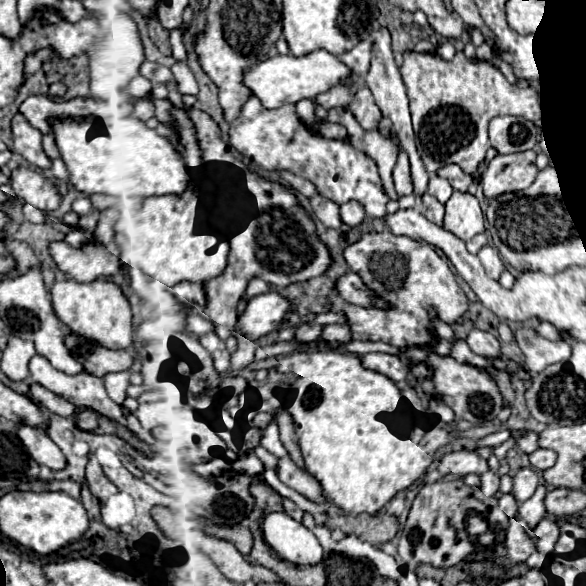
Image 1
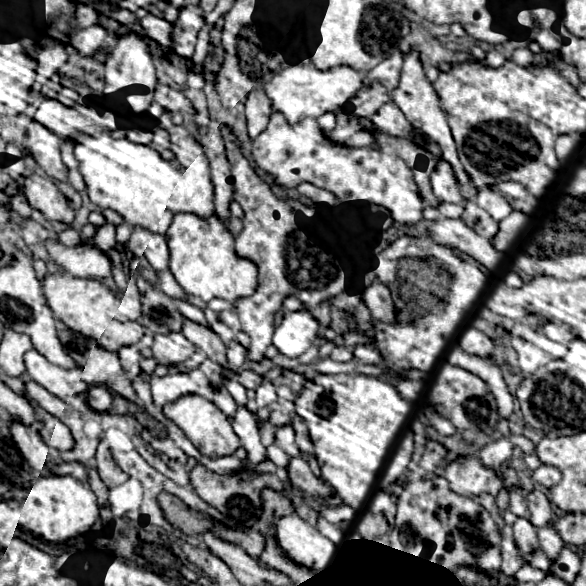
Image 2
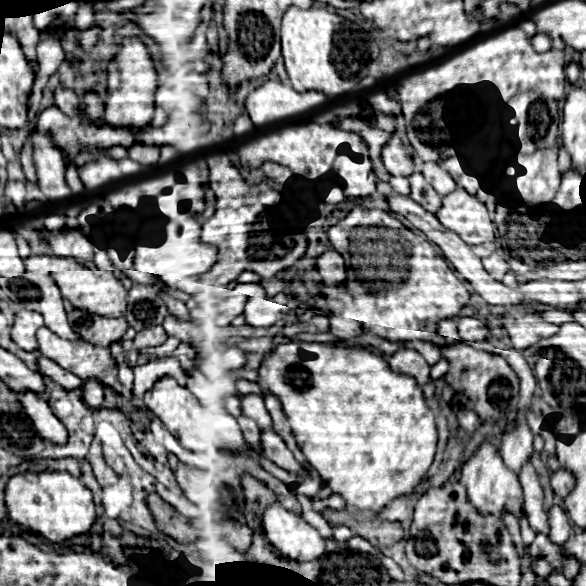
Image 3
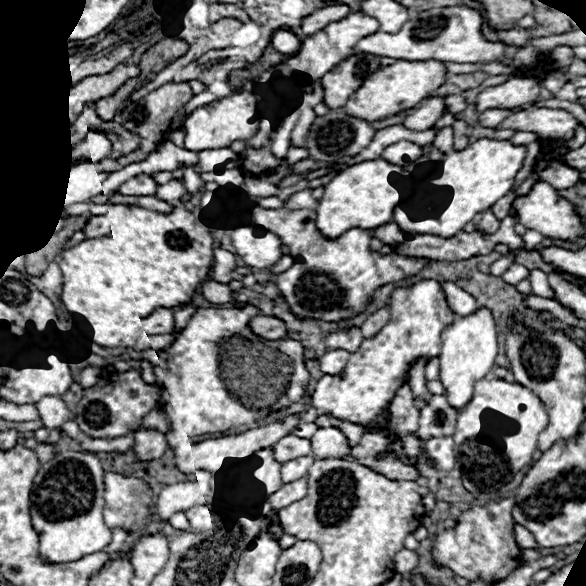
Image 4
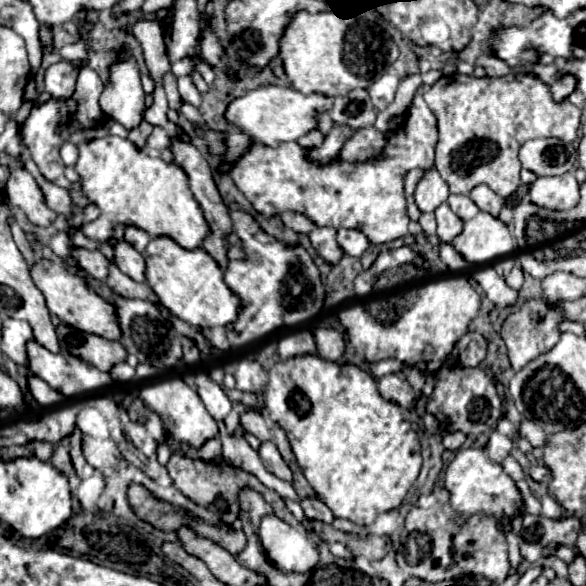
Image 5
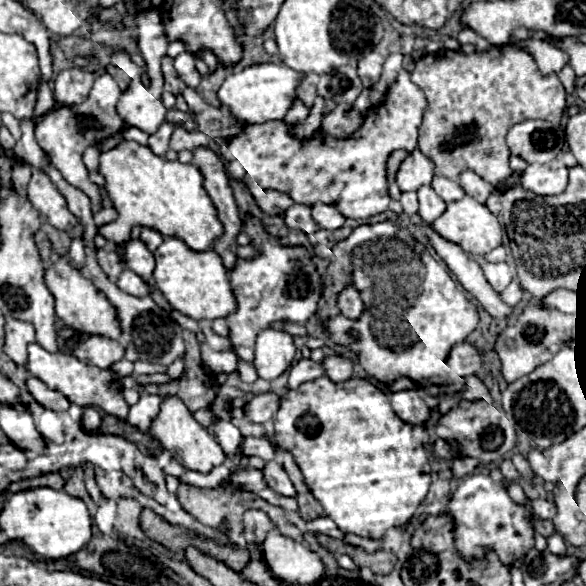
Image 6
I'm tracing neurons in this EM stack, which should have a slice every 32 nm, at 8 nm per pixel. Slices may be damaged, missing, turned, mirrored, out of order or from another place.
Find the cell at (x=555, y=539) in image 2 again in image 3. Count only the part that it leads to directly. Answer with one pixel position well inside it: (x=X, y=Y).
(x=570, y=565)

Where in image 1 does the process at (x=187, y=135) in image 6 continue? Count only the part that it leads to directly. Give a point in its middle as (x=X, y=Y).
(x=145, y=111)

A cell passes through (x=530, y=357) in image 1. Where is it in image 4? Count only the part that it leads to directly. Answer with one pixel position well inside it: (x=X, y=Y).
(x=127, y=502)

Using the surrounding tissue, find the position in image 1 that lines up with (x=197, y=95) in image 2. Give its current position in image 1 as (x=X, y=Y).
(x=183, y=69)

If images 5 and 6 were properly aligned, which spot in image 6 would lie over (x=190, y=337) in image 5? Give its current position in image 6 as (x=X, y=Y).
(x=191, y=330)

